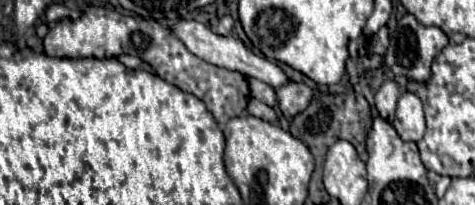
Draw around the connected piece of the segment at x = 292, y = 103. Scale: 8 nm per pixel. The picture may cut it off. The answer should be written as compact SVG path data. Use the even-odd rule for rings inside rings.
M290 80L284 86L276 88L276 96L278 96L278 106L280 106L282 114L290 120L292 116L302 112L310 104L314 92L308 86L296 84Z

